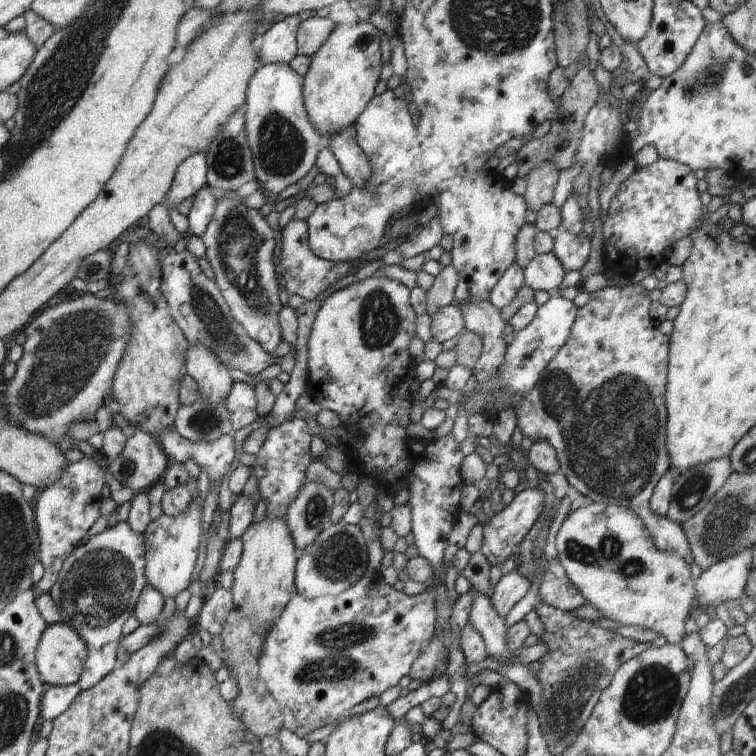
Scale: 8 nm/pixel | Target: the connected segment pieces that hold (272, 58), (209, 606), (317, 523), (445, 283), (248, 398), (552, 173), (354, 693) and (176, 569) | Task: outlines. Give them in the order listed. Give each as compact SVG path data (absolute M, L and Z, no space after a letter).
M292 15L265 28L262 34L263 44L258 55L259 65L290 64L290 61L298 55L297 30L300 21L298 15Z
M217 588L208 599L204 599L203 607L197 615L198 626L212 637L218 636L222 632L227 614L232 610L232 603L230 590Z
M307 482L288 507L286 526L296 548L306 548L322 530L330 528L333 492L323 484Z
M452 264L445 266L441 272L435 276L433 286L426 293L426 307L430 316L439 308L453 304L457 278L457 270Z
M233 382L226 405L234 430L244 428L258 417L256 393L246 383Z
M542 163L524 177L527 187L523 197L535 214L552 202L558 176L559 170L552 163Z
M368 568L364 576L354 586L343 591L337 597L318 597L314 600L308 600L296 593L286 605L278 622L268 632L261 657L259 658L260 678L266 683L268 692L279 704L284 728L292 732L292 734L296 734L298 738L306 738L310 732L318 730L321 726L336 723L340 715L356 706L356 704L360 704L360 702L364 702L364 700L368 700L372 696L379 696L382 692L386 692L388 688L394 688L404 676L409 675L414 661L422 654L435 636L437 619L437 612L435 611L435 585L436 583L433 581L419 594L408 596L404 591L396 591L394 587L386 584L382 578L381 571L374 571Z
M192 496L191 499L193 501L185 513L173 517L164 513L158 520L151 522L142 534L146 547L144 572L147 584L157 590L164 598L176 597L182 590L186 590L190 586L190 578L194 574L202 531L203 510L203 507L196 503L203 504L204 500L198 498L199 502L196 502Z

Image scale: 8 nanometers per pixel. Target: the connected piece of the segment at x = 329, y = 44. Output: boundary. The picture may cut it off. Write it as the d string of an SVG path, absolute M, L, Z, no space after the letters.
M359 22L351 27L338 24L330 33L326 42L311 56L311 65L303 76L303 103L311 125L323 136L344 133L344 129L355 124L366 105L374 97L374 88L378 84L380 71L383 66L380 52L380 37L383 31L372 23Z

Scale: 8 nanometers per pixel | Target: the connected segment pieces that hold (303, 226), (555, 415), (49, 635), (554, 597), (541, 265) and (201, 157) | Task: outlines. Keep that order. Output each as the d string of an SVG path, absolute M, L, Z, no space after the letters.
M299 220L290 221L281 230L282 253L280 254L280 260L282 268L284 269L283 276L284 284L286 284L285 288L290 296L298 294L298 296L302 296L304 300L311 301L319 294L321 295L324 290L330 288L338 278L343 278L350 270L354 270L360 261L332 262L316 256L310 250L307 230L307 221Z
M641 284L612 285L597 290L587 304L578 308L570 336L541 372L537 384L525 396L518 397L511 408L516 412L516 426L524 438L534 443L548 442L556 451L561 473L572 488L593 503L632 509L648 529L658 550L679 556L690 565L694 562L693 554L682 527L667 516L659 517L649 507L653 490L669 466L664 436L671 339L660 332L659 322L650 317L650 305L648 291Z
M47 625L40 637L35 663L44 682L55 687L77 684L84 670L87 648L70 625Z
M558 558L551 561L548 570L545 572L538 597L554 608L571 613L576 608L589 603L569 581Z
M548 253L536 254L523 271L526 286L551 293L562 284L566 270L554 254Z
M206 153L189 156L177 168L172 186L162 202L170 210L207 186Z

